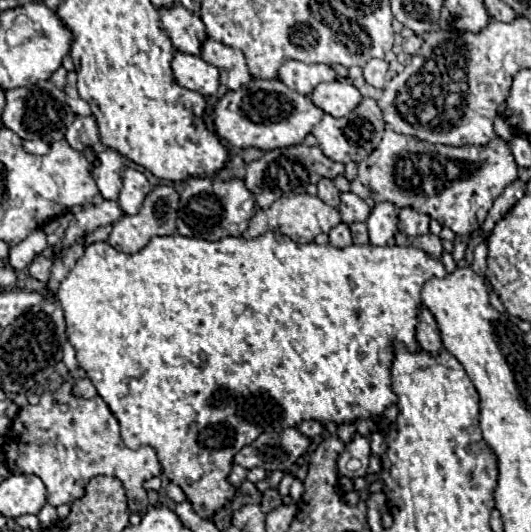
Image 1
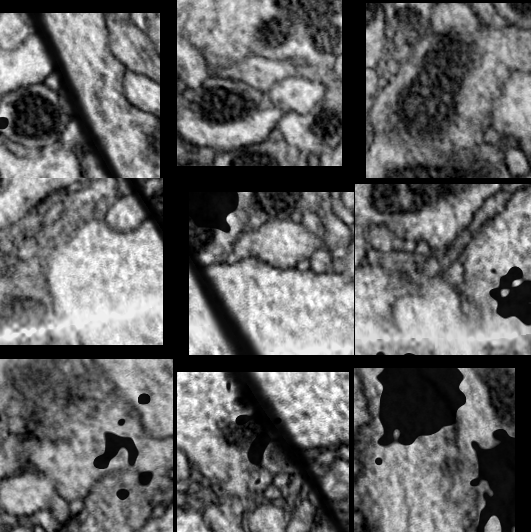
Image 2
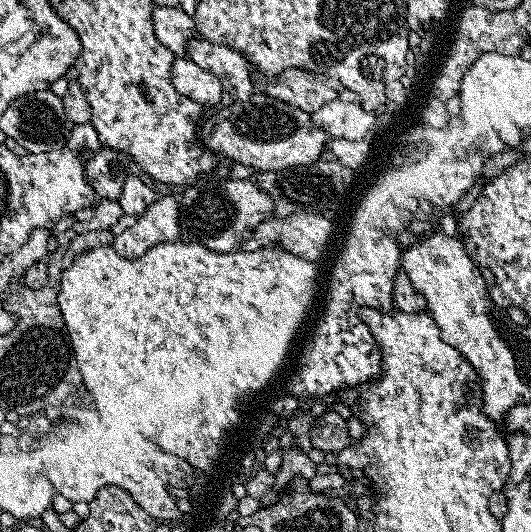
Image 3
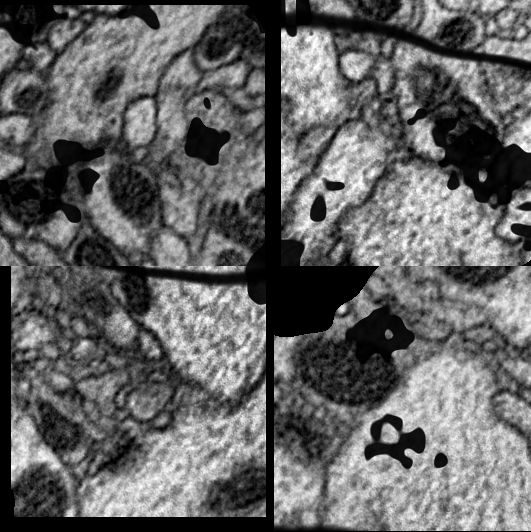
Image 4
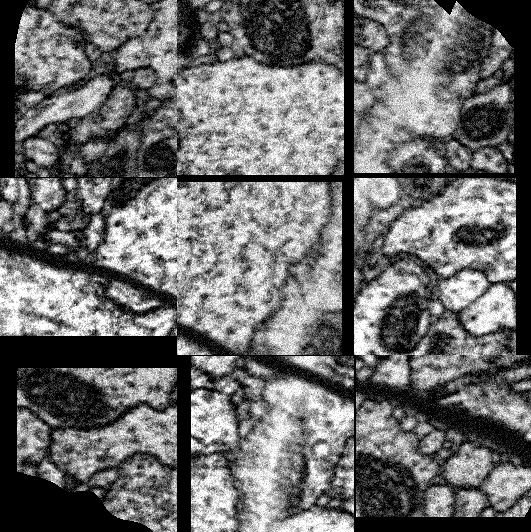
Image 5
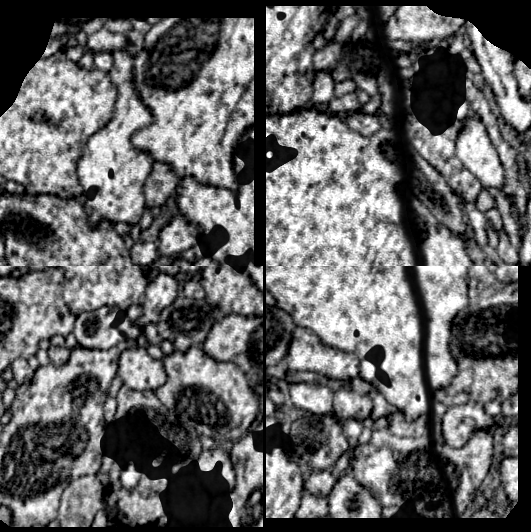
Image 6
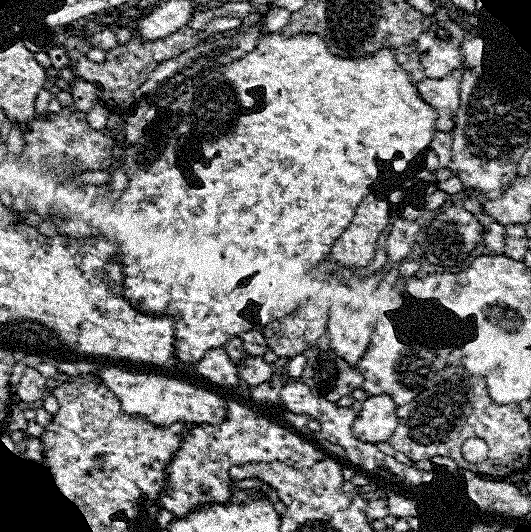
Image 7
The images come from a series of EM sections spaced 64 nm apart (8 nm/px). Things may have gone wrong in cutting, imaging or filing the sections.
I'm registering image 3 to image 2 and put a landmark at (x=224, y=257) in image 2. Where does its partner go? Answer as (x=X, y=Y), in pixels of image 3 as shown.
(x=244, y=245)

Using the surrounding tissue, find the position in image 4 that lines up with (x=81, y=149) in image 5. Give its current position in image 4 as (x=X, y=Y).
(x=50, y=303)

